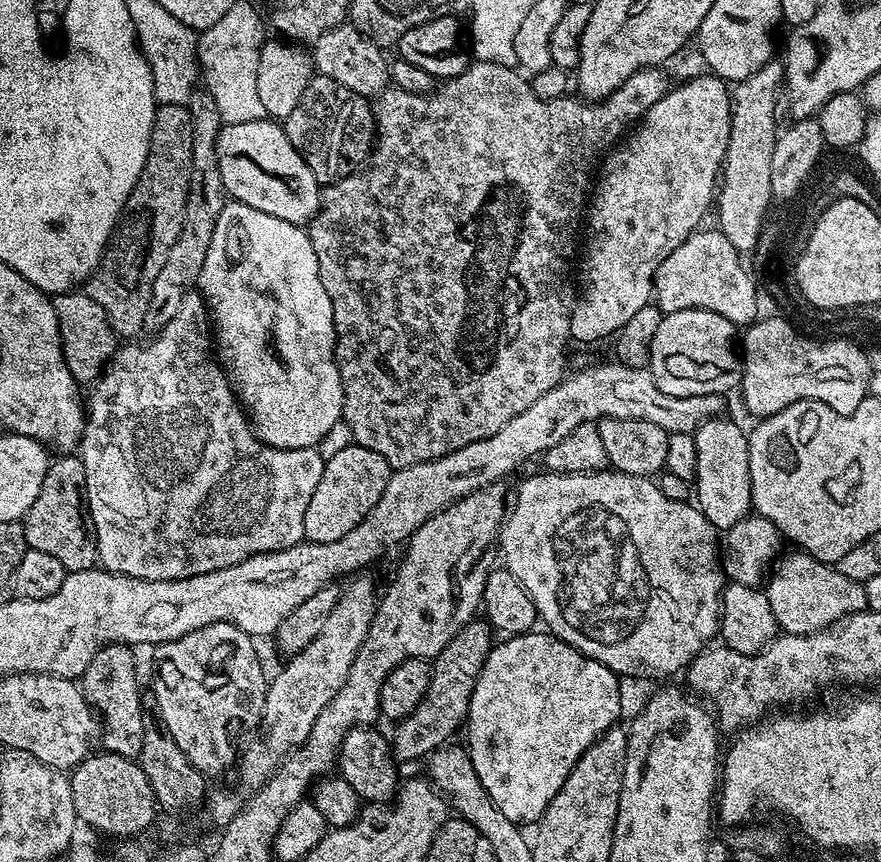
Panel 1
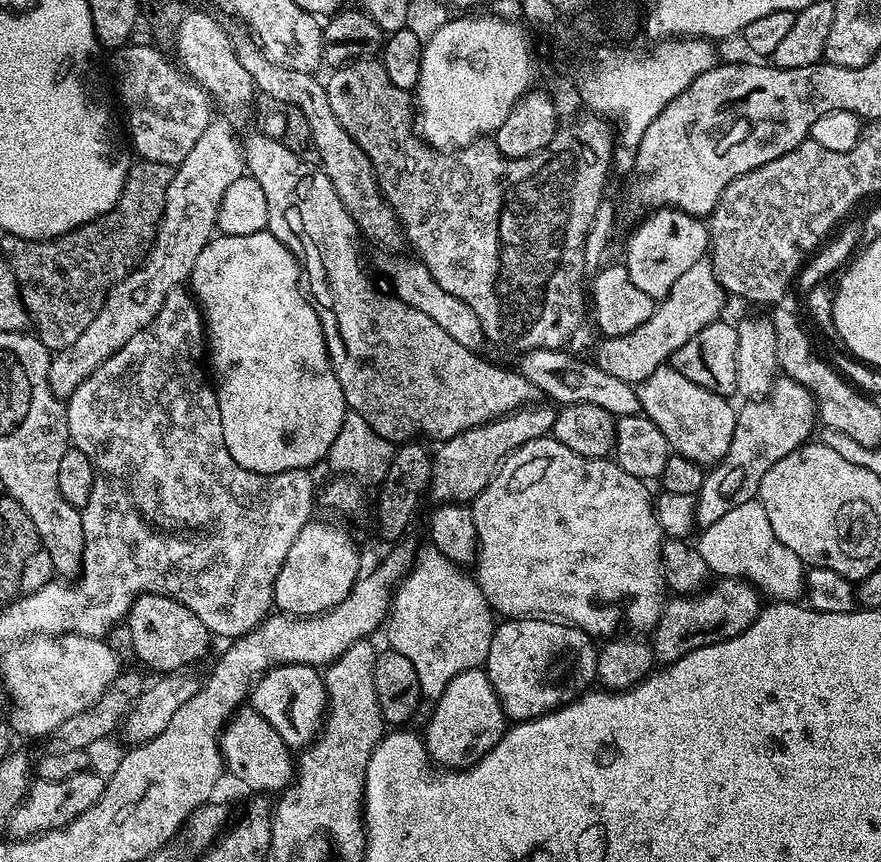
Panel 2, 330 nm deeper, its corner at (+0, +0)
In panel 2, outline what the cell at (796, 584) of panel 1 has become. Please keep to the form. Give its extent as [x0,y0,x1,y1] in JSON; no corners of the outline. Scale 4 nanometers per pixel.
[698,499,806,602]

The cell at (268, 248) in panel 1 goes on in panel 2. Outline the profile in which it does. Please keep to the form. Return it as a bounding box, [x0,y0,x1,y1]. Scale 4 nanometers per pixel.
[190,230,350,476]

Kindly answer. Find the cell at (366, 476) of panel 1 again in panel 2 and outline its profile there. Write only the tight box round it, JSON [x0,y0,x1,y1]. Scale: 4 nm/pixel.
[272,518,361,616]

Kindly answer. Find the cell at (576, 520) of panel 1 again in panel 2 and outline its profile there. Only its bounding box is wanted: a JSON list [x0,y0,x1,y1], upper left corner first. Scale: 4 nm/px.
[470,435,666,638]

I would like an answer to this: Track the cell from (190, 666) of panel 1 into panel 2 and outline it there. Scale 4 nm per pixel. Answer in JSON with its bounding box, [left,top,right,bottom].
[126,592,210,674]

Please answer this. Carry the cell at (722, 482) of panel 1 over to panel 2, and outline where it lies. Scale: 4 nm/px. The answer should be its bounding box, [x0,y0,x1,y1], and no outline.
[636,366,737,466]

